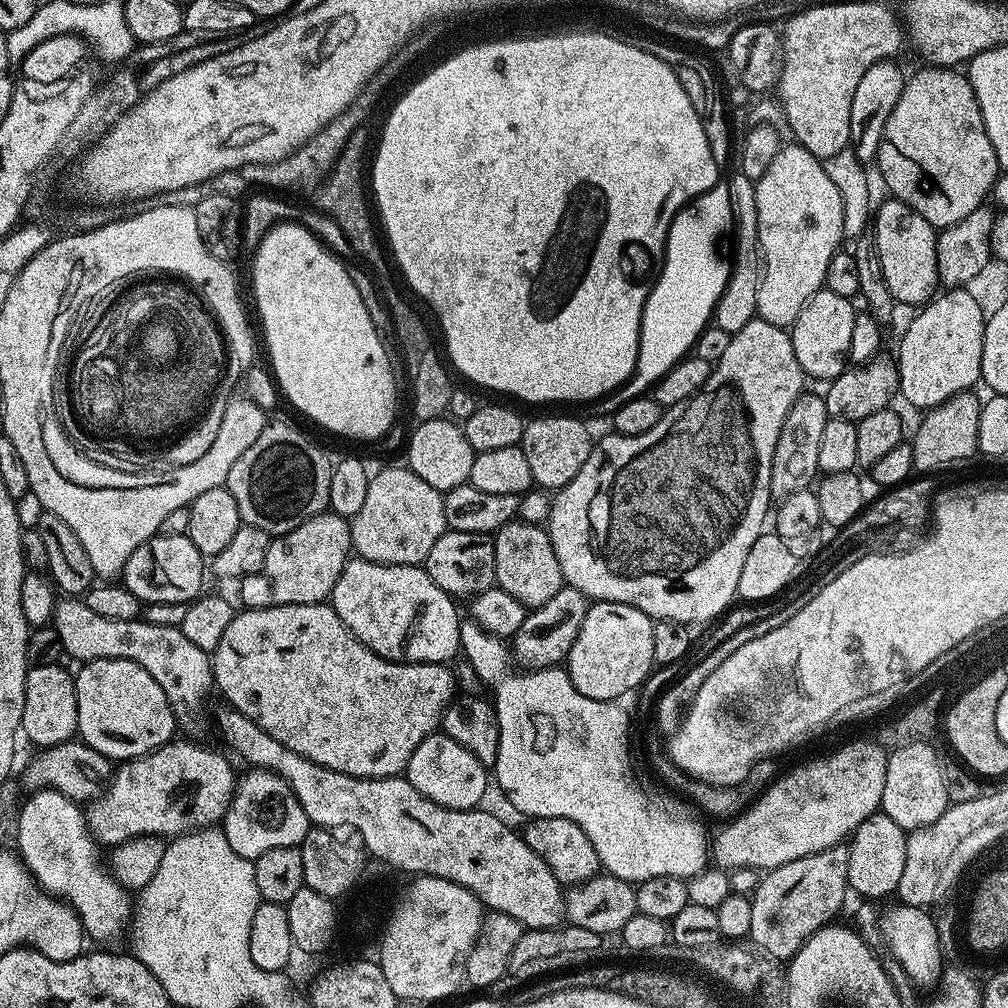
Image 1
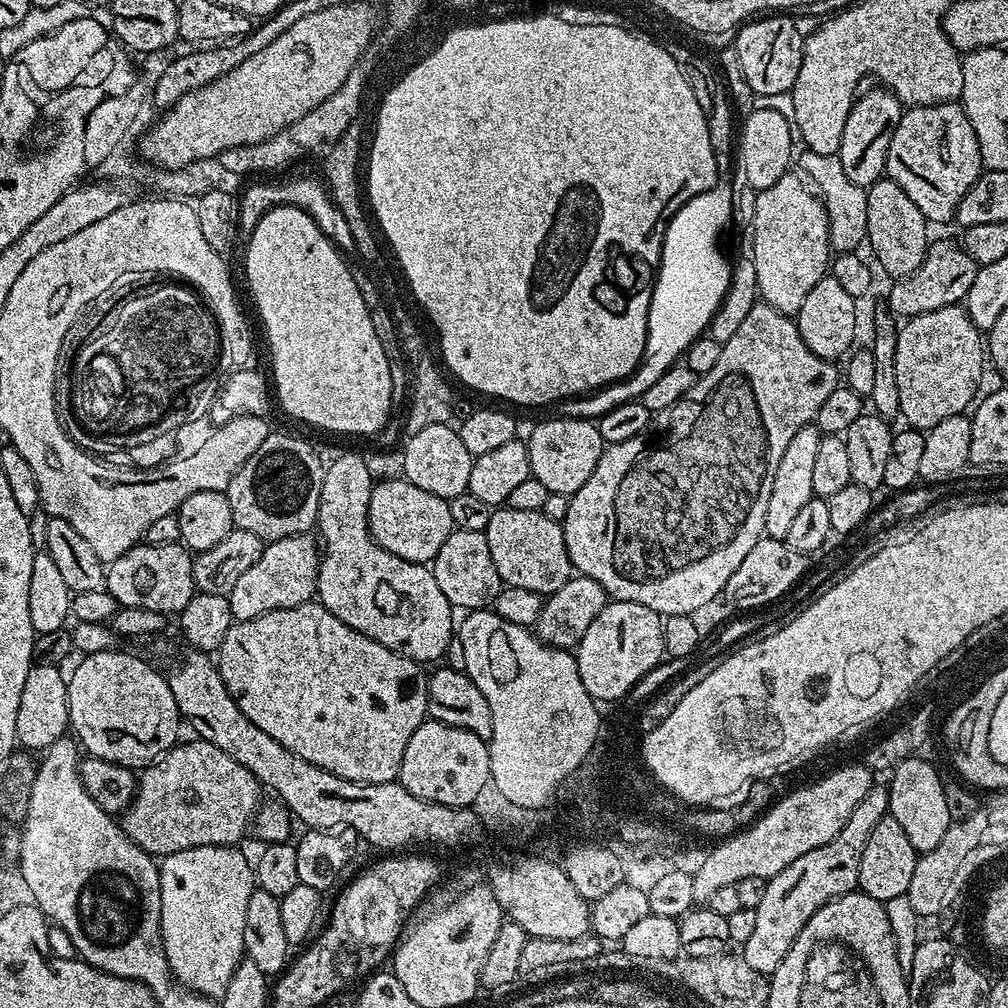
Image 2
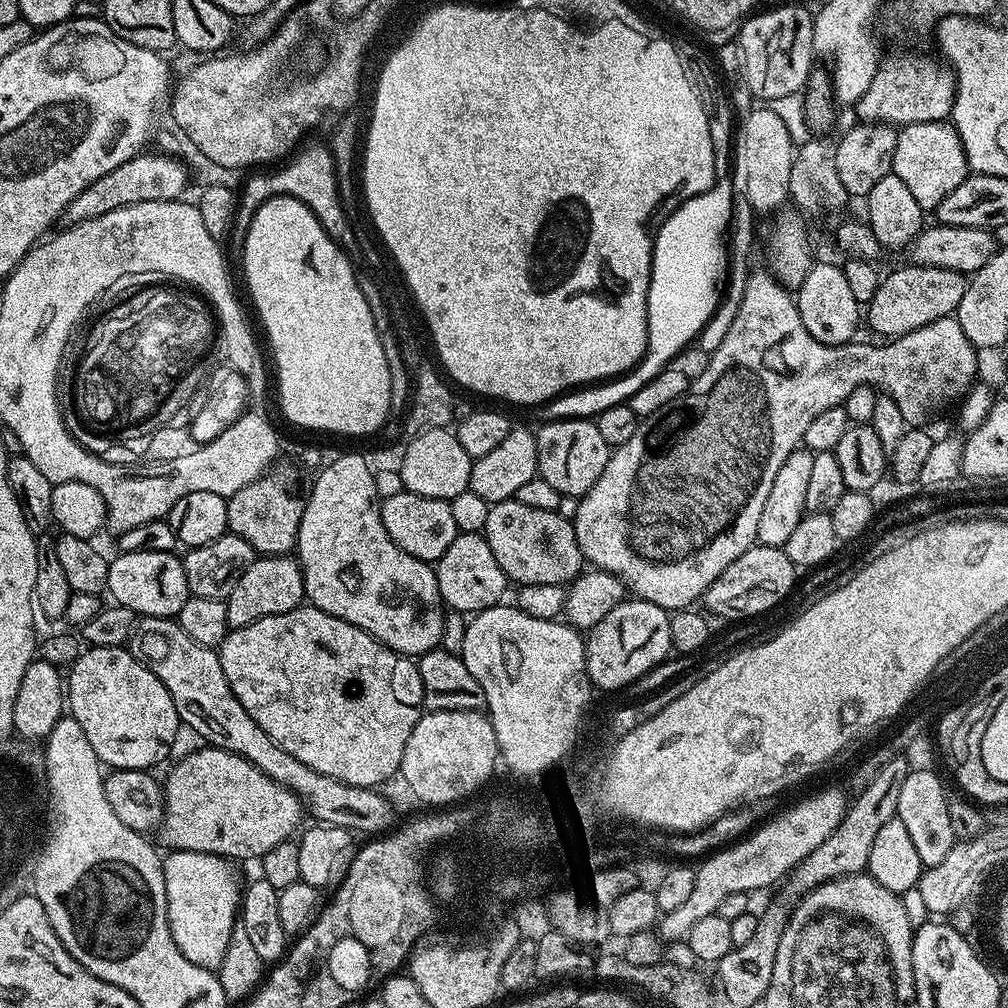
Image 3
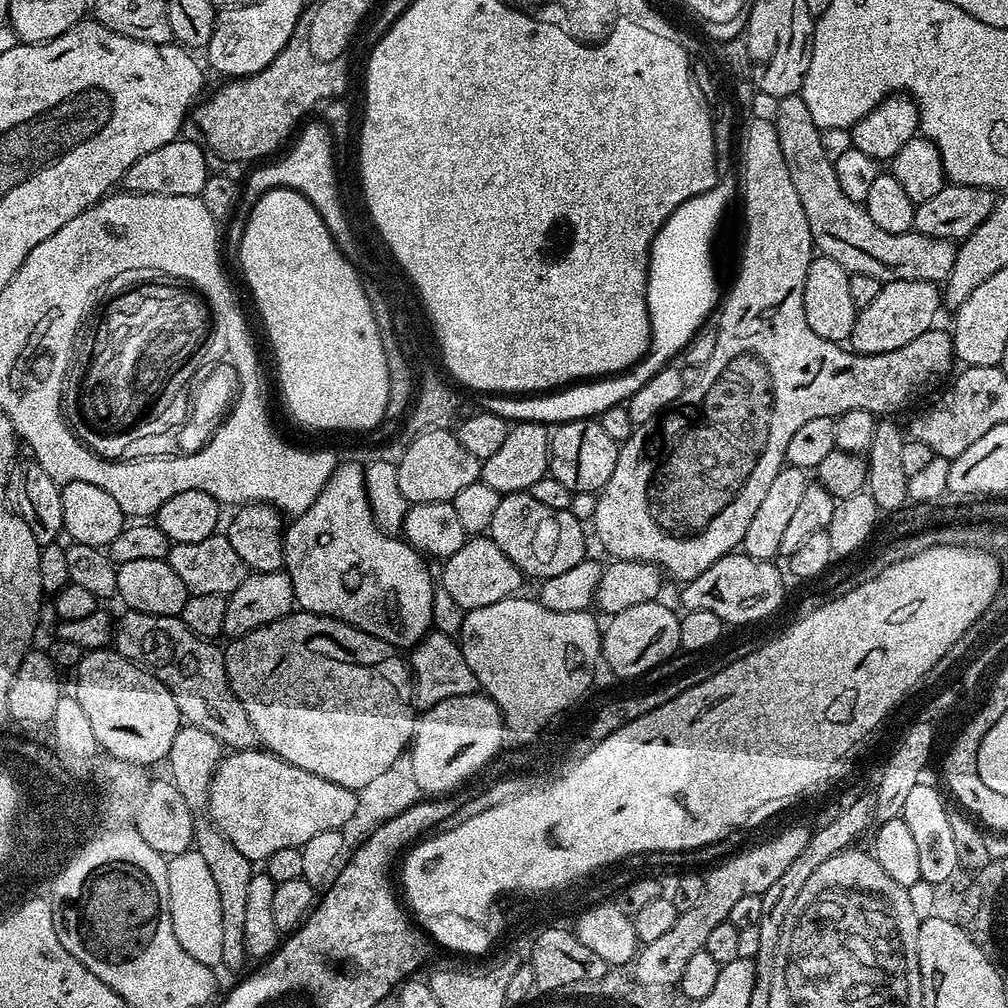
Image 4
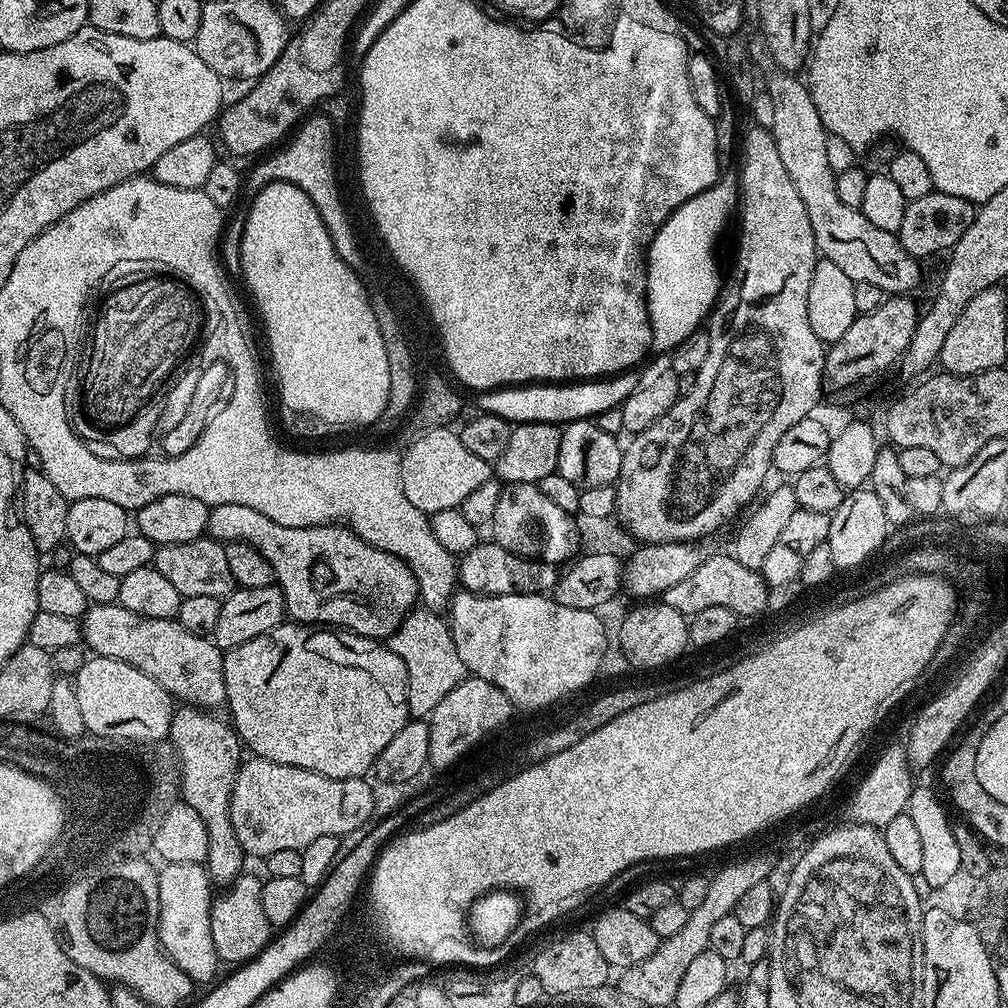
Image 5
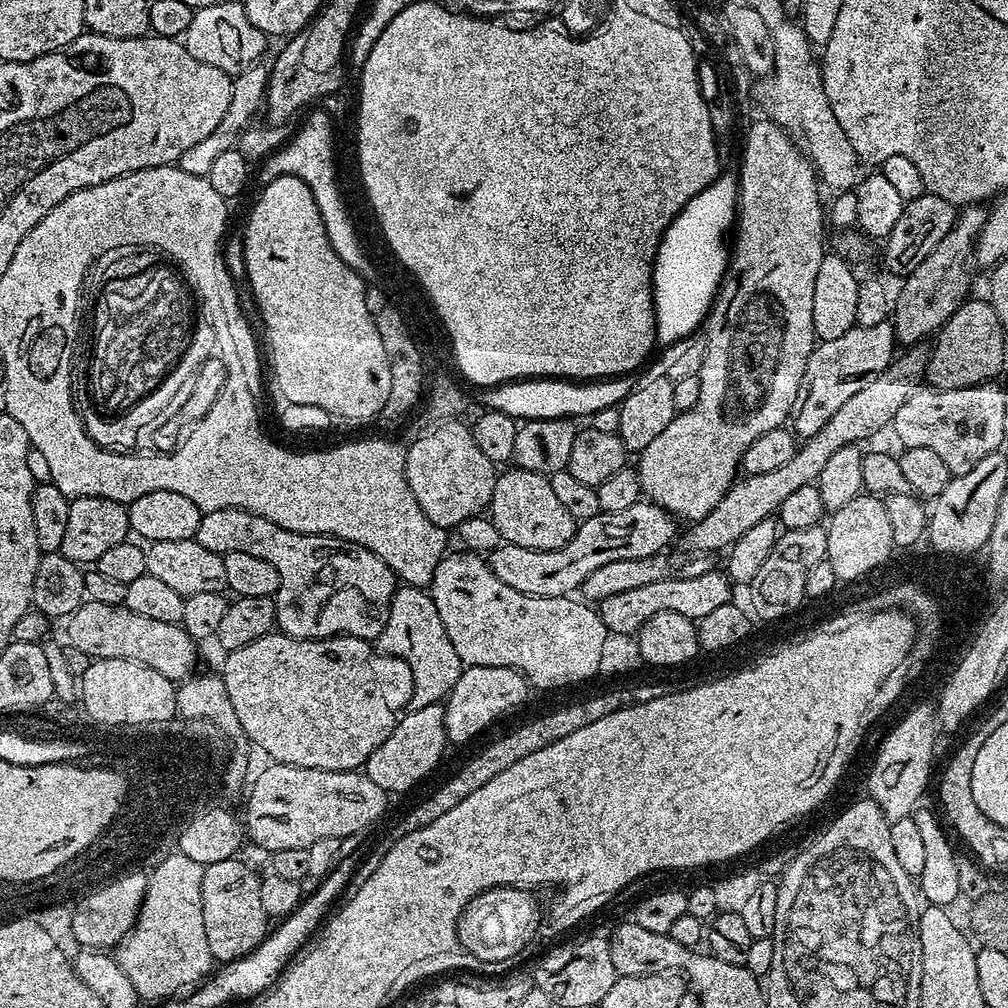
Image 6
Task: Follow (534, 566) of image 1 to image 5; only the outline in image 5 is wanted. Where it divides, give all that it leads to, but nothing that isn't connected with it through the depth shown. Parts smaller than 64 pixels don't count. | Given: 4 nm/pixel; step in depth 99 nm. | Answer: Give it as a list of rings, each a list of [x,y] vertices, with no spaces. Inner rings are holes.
[[[509,484],[494,506],[491,539],[519,556],[560,566],[563,560],[571,561],[577,555],[576,524],[572,520],[573,513],[561,510],[551,498],[546,498],[539,484]]]

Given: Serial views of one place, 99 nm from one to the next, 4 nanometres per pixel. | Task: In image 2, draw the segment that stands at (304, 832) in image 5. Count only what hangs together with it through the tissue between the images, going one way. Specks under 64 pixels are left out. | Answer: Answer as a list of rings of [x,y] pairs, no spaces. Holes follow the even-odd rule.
[[[192,738],[189,744],[177,743],[176,747],[139,773],[134,799],[122,813],[122,827],[136,845],[154,858],[163,858],[178,850],[190,850],[194,846],[236,846],[241,843],[239,840],[243,838],[244,831],[249,831],[262,800],[260,792],[260,781],[253,772],[246,770],[246,766],[218,750],[218,746]]]

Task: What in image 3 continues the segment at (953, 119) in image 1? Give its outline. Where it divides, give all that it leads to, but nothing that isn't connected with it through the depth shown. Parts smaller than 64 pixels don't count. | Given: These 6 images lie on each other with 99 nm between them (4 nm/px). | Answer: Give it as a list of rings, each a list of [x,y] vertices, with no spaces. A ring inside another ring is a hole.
[[[943,120],[903,125],[896,133],[891,175],[902,178],[902,183],[910,189],[910,194],[914,194],[918,206],[935,210],[938,202],[942,202],[950,190],[962,186],[962,182],[970,175],[960,135],[951,123]]]

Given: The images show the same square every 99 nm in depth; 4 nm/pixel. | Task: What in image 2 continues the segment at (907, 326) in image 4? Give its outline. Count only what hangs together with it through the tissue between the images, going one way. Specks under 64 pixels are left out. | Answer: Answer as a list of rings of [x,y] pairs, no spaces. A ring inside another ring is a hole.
[[[933,239],[919,270],[893,283],[892,290],[886,297],[887,311],[896,318],[911,318],[926,314],[930,310],[960,304],[974,282],[977,267],[974,257],[964,251],[957,241],[955,244],[952,240]]]

